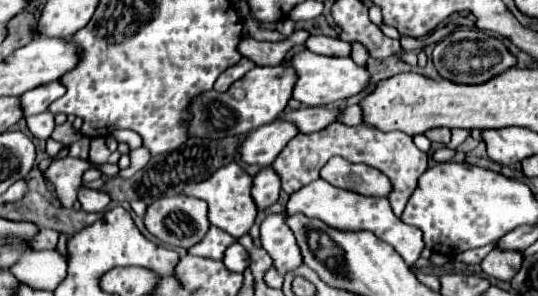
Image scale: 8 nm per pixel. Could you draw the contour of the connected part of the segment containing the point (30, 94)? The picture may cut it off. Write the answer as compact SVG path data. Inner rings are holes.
M48 82L48 84L42 84L34 90L28 90L26 94L20 96L20 106L22 106L22 114L24 118L32 116L32 114L40 114L40 112L46 112L48 106L64 96L66 88L60 84L60 82Z

